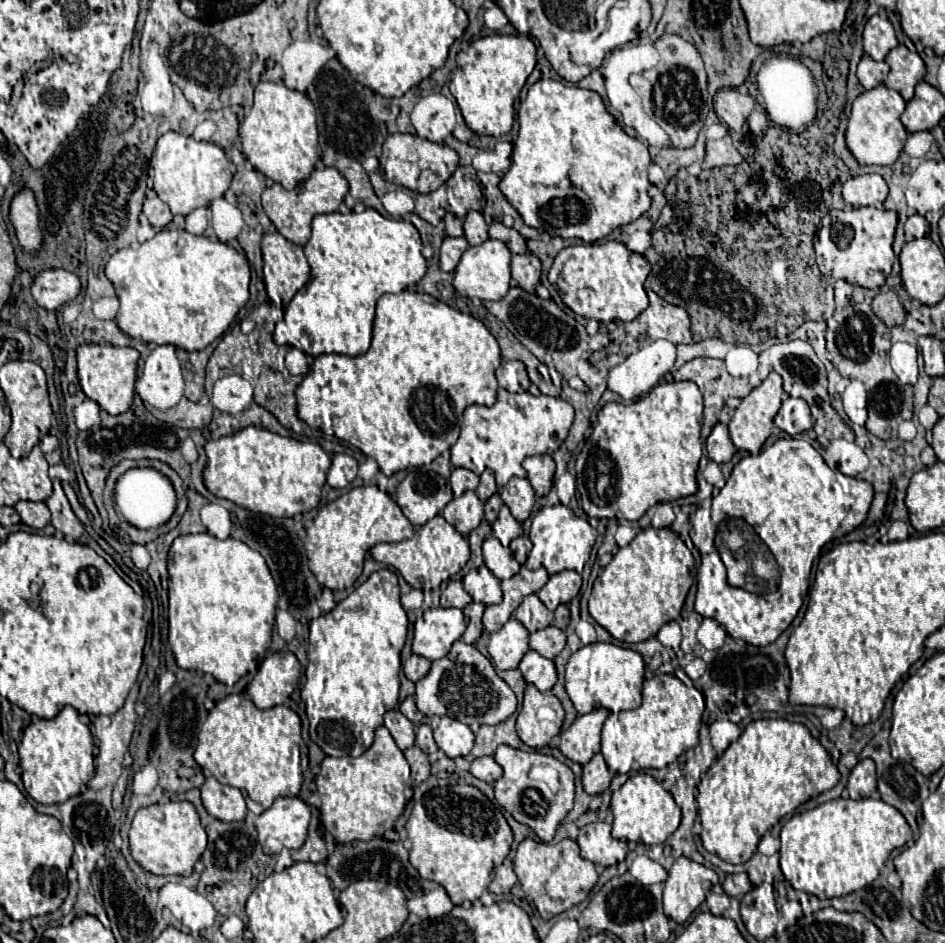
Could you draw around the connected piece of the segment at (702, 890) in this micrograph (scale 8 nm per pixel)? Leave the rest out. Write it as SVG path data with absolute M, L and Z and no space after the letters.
M688 857L674 861L664 885L664 913L676 923L684 923L706 899L712 885L718 883L714 869Z

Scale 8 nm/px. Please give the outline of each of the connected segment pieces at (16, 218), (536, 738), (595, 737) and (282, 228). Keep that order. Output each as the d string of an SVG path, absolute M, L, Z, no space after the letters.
M20 191L10 205L10 219L14 223L20 245L26 251L38 251L42 243L42 231L38 223L38 207L32 191Z
M526 685L522 711L516 717L518 737L532 749L546 747L554 735L560 733L564 709L556 695L542 693L534 685Z
M594 709L586 715L578 715L576 721L560 735L562 755L586 765L600 751L600 731L608 715L610 711L606 709Z
M324 167L324 169L314 169L310 179L302 181L292 191L286 191L280 183L270 185L262 193L262 205L264 205L264 211L270 217L270 221L276 225L276 229L286 239L290 239L298 245L306 245L306 241L310 237L310 223L312 223L314 215L338 211L346 193L348 193L348 181L344 179L344 175L336 167Z

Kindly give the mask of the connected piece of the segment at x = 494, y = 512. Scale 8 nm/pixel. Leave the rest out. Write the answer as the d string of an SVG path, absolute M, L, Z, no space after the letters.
M494 493L488 501L486 501L486 521L488 523L494 523L494 519L498 517L498 511L502 507L502 499L500 499L500 493Z

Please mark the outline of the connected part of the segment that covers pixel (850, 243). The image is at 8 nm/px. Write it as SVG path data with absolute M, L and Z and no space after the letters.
M876 207L828 211L822 217L814 237L816 263L822 275L832 279L846 279L848 283L866 289L880 289L891 274L892 261L896 259L892 247L896 223L898 223L898 215L894 211L876 209Z

